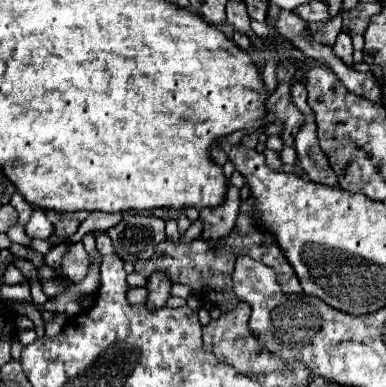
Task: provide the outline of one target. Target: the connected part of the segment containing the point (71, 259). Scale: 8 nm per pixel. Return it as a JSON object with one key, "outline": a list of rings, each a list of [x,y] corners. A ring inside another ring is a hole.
{"outline":[[[76,242],[76,244],[70,244],[64,252],[64,258],[62,258],[62,278],[70,280],[70,282],[82,282],[88,274],[88,252],[84,250],[82,242]]]}

